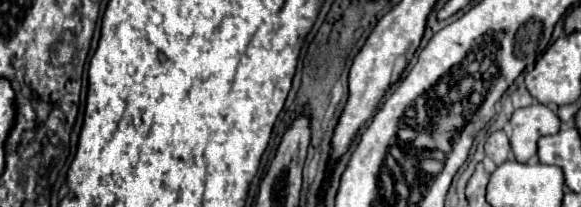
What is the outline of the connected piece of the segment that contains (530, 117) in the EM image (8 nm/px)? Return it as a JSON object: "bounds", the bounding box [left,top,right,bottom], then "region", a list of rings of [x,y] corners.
{"bounds":[510,103,560,163],"region":[[[532,103],[530,107],[516,109],[510,117],[514,133],[510,145],[516,161],[528,163],[536,155],[536,141],[542,135],[554,135],[560,129],[560,119],[542,103]]]}

